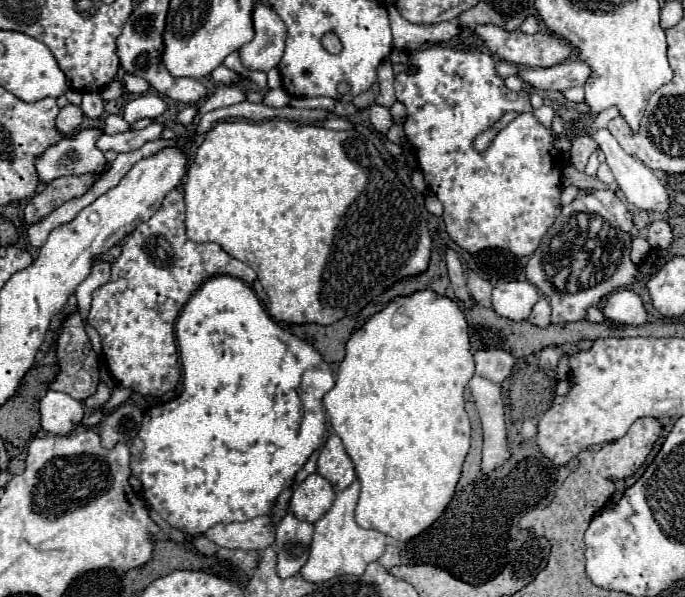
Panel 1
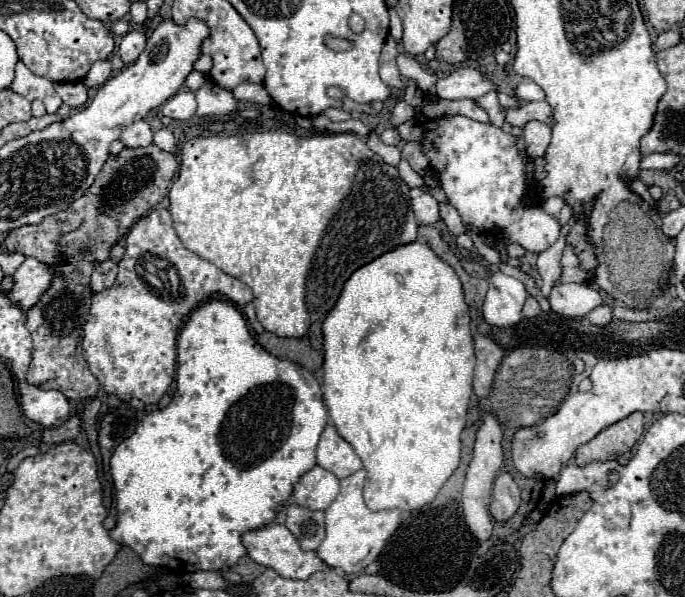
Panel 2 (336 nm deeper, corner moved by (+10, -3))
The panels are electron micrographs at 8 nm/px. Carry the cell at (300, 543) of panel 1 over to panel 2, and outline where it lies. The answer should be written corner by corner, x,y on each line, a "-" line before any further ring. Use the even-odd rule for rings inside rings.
291,502
287,508
285,526
293,532
303,550
315,550
325,538
325,512
301,508
299,504

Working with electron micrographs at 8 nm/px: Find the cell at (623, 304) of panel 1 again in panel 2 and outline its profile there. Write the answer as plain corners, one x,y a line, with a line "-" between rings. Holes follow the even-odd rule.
557,284
549,294
549,304
555,314
565,318
581,318
603,304
603,294
591,284

